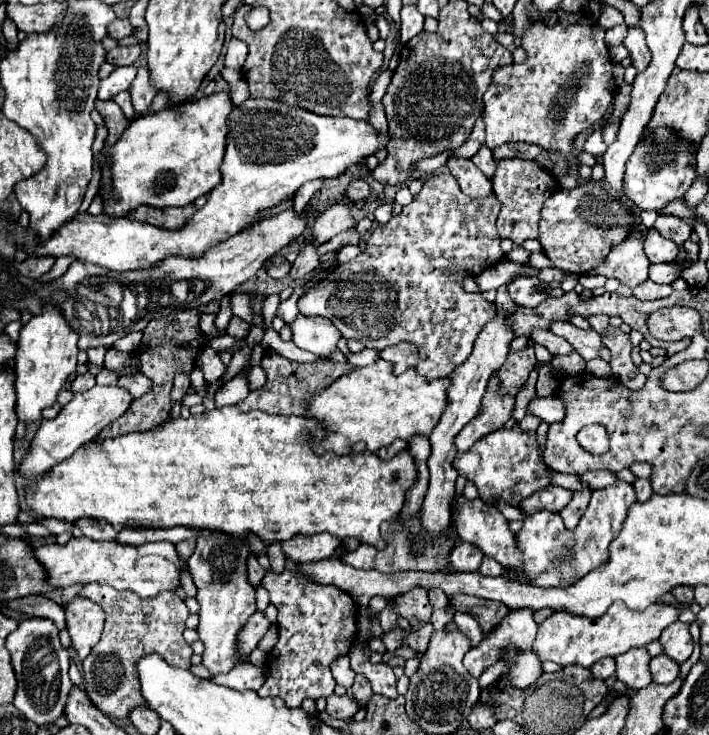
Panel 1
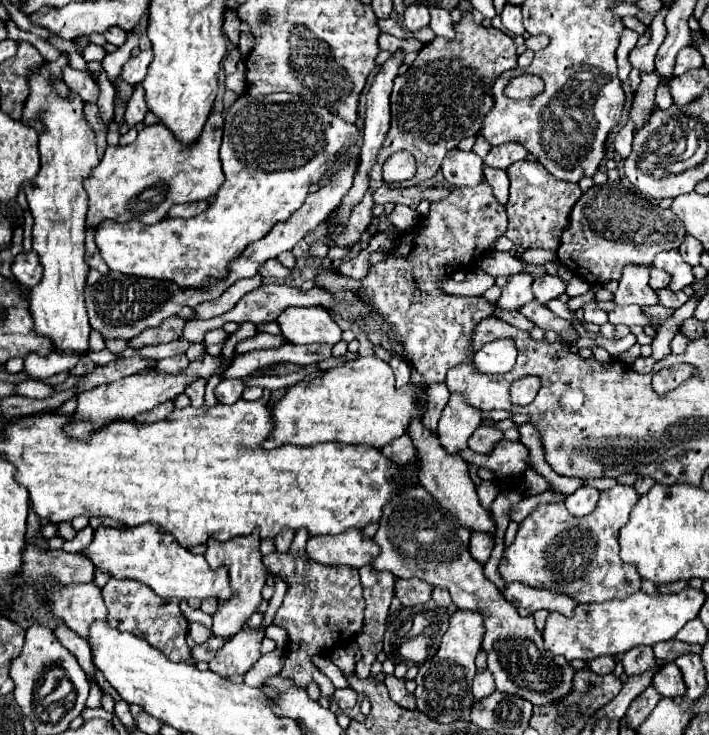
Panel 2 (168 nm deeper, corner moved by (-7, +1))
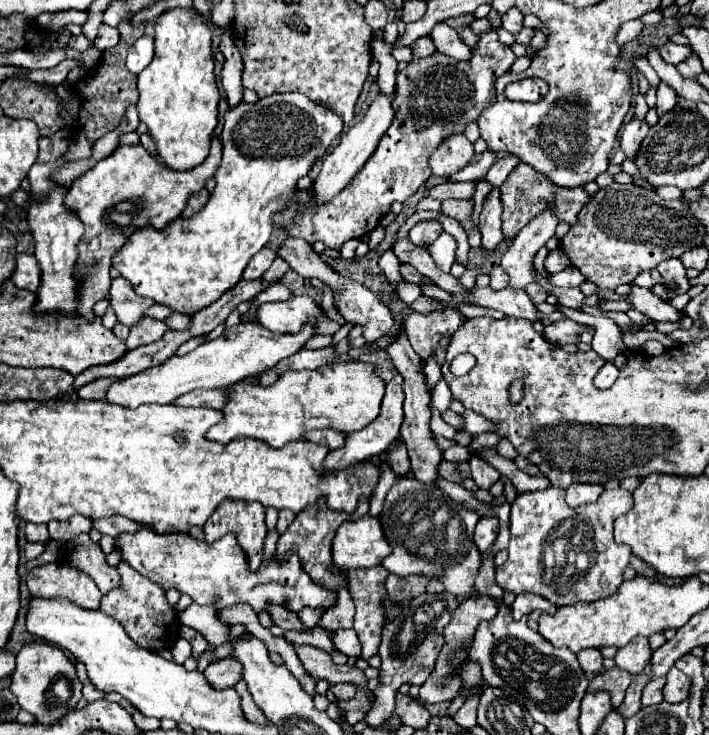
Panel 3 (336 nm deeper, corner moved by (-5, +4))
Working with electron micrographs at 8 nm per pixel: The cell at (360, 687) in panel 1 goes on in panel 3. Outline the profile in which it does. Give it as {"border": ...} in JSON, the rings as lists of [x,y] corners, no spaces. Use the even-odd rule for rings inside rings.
{"border":[[[378,565],[372,569],[348,569],[348,587],[356,605],[354,629],[362,643],[362,659],[378,653],[384,623],[384,581],[388,571]]]}

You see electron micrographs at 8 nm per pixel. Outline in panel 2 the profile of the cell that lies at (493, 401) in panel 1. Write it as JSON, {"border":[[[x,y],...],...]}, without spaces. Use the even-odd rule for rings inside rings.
{"border":[[[482,422],[468,440],[468,448],[478,454],[490,454],[494,446],[502,440],[502,432],[492,428],[492,422]]]}

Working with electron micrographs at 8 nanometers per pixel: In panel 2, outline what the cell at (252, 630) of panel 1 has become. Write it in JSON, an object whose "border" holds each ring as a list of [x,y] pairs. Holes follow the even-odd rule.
{"border":[[[244,628],[242,632],[234,634],[210,660],[210,670],[222,678],[230,676],[244,676],[254,662],[262,656],[260,642],[264,638],[262,628]]]}

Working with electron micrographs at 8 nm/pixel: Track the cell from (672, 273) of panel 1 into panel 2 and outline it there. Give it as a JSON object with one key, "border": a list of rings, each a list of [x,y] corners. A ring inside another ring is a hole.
{"border":[[[650,268],[650,288],[654,288],[654,290],[662,290],[662,288],[666,288],[668,284],[670,284],[670,274],[668,272],[664,272],[664,270],[658,270],[658,268]]]}

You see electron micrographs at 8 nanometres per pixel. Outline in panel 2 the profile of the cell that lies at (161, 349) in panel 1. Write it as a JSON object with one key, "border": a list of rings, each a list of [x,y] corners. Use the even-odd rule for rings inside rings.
{"border":[[[166,402],[166,404],[160,404],[160,406],[156,406],[156,408],[152,408],[150,412],[146,412],[146,414],[140,414],[140,416],[136,416],[134,420],[138,420],[138,422],[144,422],[144,424],[150,424],[150,422],[158,422],[158,420],[164,420],[170,412],[172,412],[172,408],[174,408],[174,404],[172,402]]]}

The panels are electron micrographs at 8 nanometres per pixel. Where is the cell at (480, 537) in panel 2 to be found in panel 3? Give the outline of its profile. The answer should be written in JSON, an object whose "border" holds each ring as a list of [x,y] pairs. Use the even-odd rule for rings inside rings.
{"border":[[[480,519],[480,521],[478,521],[476,531],[474,531],[474,541],[476,541],[480,553],[484,553],[484,551],[490,549],[490,545],[492,545],[494,539],[496,539],[496,535],[498,535],[498,525],[496,525],[496,521],[492,521],[492,519]]]}

